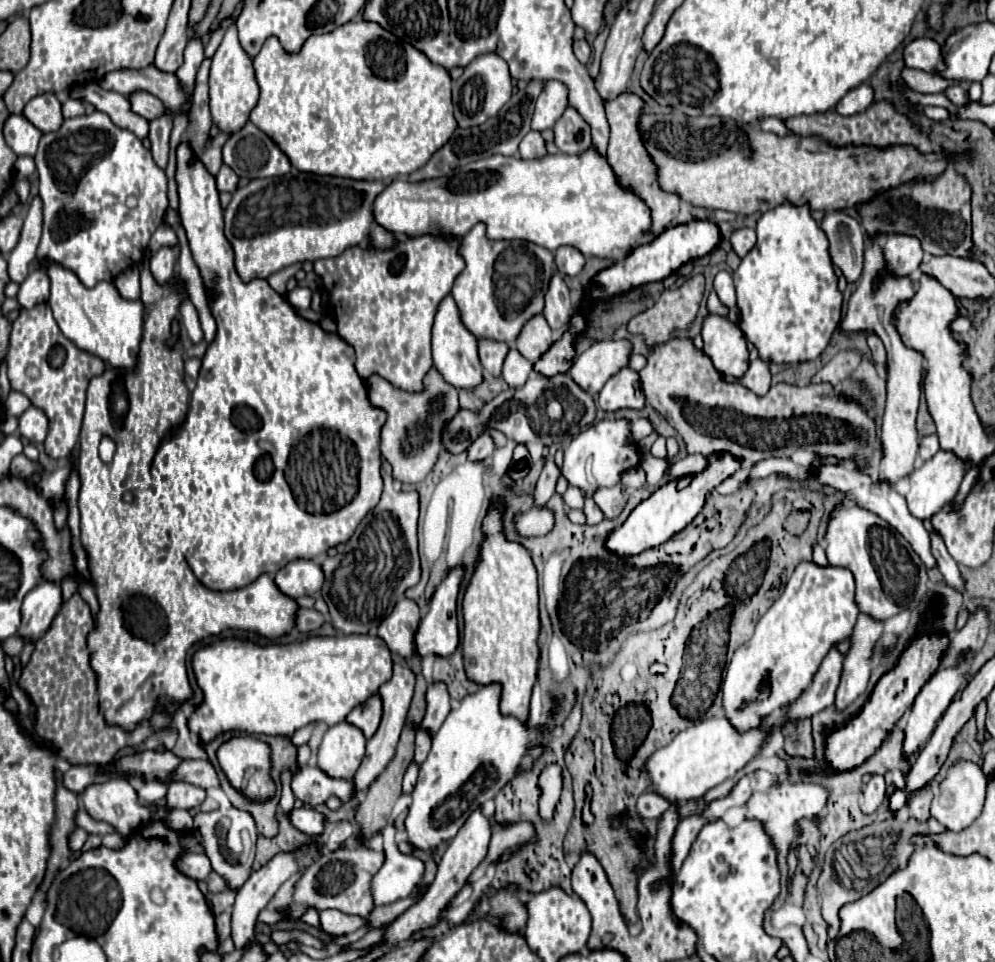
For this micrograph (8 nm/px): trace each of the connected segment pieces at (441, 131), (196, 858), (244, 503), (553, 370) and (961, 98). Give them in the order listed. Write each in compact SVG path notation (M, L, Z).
M363 18L351 20L343 24L341 28L327 32L327 34L313 34L299 52L285 52L277 38L271 36L263 44L261 52L253 58L257 84L261 88L261 96L257 106L251 110L249 120L259 126L289 158L289 162L301 170L301 172L313 172L321 176L341 176L341 178L353 178L353 180L395 180L399 176L409 176L417 168L425 166L425 162L431 158L435 150L439 150L455 132L457 122L453 116L453 104L451 104L451 76L443 66L435 66L421 50L415 50L411 44L401 44L391 32L383 30L377 22L367 22Z
M187 852L185 856L181 856L177 860L177 868L193 878L193 880L199 880L199 882L205 882L207 876L211 874L211 862L207 862L207 856L205 854L195 854L195 852Z
M187 140L179 142L175 150L177 170L175 170L175 182L179 192L179 214L183 228L187 232L189 248L193 254L193 260L201 272L203 284L207 292L213 292L209 298L211 314L217 322L217 334L215 340L207 346L207 352L203 356L203 364L199 370L197 386L191 394L191 408L185 416L185 420L173 428L173 432L163 440L159 446L151 476L153 476L153 492L155 492L155 508L157 514L163 518L163 522L171 522L175 534L179 536L181 548L185 548L187 562L193 570L193 574L211 590L237 590L247 584L251 584L259 574L275 574L283 566L287 566L293 560L311 560L329 548L347 542L359 522L377 506L383 480L379 474L381 468L381 450L379 450L379 430L383 428L383 422L387 420L387 414L383 410L375 410L371 406L371 400L367 398L365 382L359 378L355 366L353 366L353 350L339 338L339 334L325 332L317 322L305 320L295 312L295 308L277 294L267 280L253 278L251 282L243 282L235 270L233 264L233 250L223 234L223 208L219 202L219 190L215 188L215 176L205 168L205 164L199 158L191 158L191 146L187 146Z
M577 312L571 320L571 328L563 334L563 338L551 346L551 350L547 354L543 354L543 358L539 358L535 362L535 370L541 372L543 376L555 376L559 372L567 372L573 360L573 344L575 338L585 330L585 320L581 316L581 312Z
M955 84L955 86L949 86L947 88L947 98L955 104L955 106L963 106L969 102L969 96L967 96L967 88L961 86L961 84Z

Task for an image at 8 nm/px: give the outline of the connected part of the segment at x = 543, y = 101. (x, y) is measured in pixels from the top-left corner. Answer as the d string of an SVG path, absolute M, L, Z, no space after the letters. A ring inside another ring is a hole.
M547 80L543 86L543 94L539 94L537 98L531 128L539 132L545 128L553 128L555 120L563 114L565 108L567 108L567 86L559 80Z

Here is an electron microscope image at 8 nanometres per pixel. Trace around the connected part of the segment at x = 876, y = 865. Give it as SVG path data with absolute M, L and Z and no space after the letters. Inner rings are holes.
M887 818L879 824L869 824L861 830L849 832L831 844L831 848L825 854L821 876L817 880L819 906L821 906L823 920L829 924L829 938L837 936L839 908L847 902L863 898L865 894L875 890L881 882L885 882L889 874L893 874L897 868L903 868L915 850L915 846L909 840L913 834L919 832L929 832L929 830L925 824L919 824L913 818L905 822L897 818Z

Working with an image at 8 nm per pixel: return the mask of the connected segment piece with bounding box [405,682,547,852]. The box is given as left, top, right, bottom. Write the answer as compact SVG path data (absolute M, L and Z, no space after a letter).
M493 682L487 686L481 686L475 694L469 694L461 700L459 708L451 710L439 732L433 736L431 752L427 760L421 764L419 780L413 790L413 802L409 806L409 814L405 820L407 830L407 842L415 850L433 852L441 844L455 838L459 828L465 824L469 814L485 804L489 798L497 796L497 792L507 786L519 772L529 772L533 764L539 760L539 756L547 750L543 744L543 730L545 726L531 726L531 722L519 722L515 716L501 714L499 702L501 702L501 684Z

